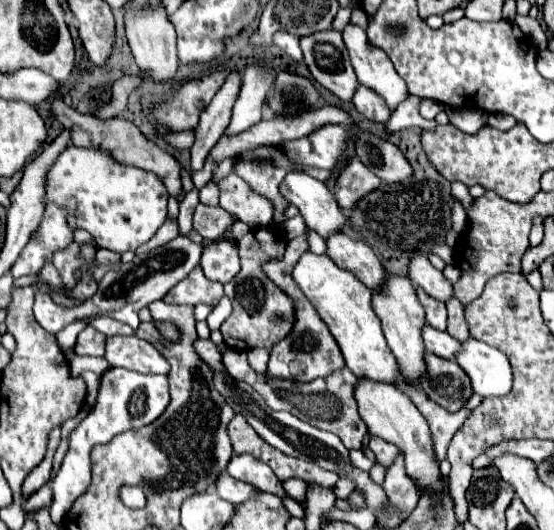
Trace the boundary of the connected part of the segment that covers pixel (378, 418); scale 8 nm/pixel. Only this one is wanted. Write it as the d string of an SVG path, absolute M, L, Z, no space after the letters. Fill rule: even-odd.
M359 378L355 386L355 400L359 406L359 414L363 422L369 428L363 445L368 445L373 436L379 436L387 442L393 442L399 446L399 450L405 454L405 470L407 474L419 484L421 490L431 486L433 490L439 490L441 486L441 472L439 464L433 460L433 448L431 448L431 432L421 416L421 412L413 406L413 402L395 386L395 384L383 384L383 382L367 382L367 378Z

